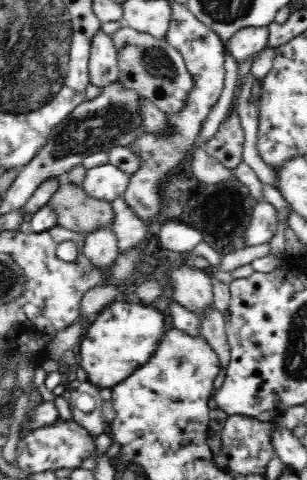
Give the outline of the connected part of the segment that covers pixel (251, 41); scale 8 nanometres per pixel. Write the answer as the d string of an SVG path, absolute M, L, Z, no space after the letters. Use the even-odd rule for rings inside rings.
M246 26L236 30L225 43L234 61L241 66L245 60L254 58L261 50L268 47L269 26Z

